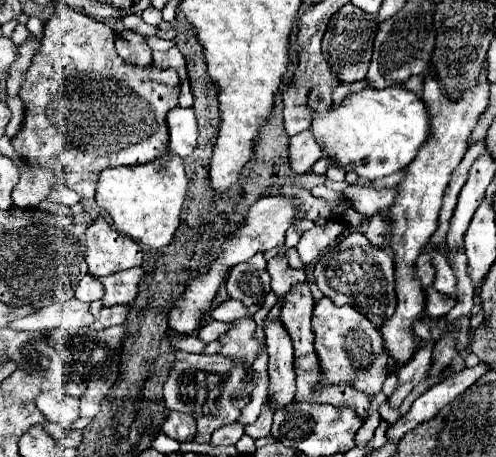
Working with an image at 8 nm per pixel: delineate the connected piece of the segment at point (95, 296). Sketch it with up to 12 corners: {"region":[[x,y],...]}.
{"region":[[92,274],[78,284],[80,302],[100,300],[102,284]]}

